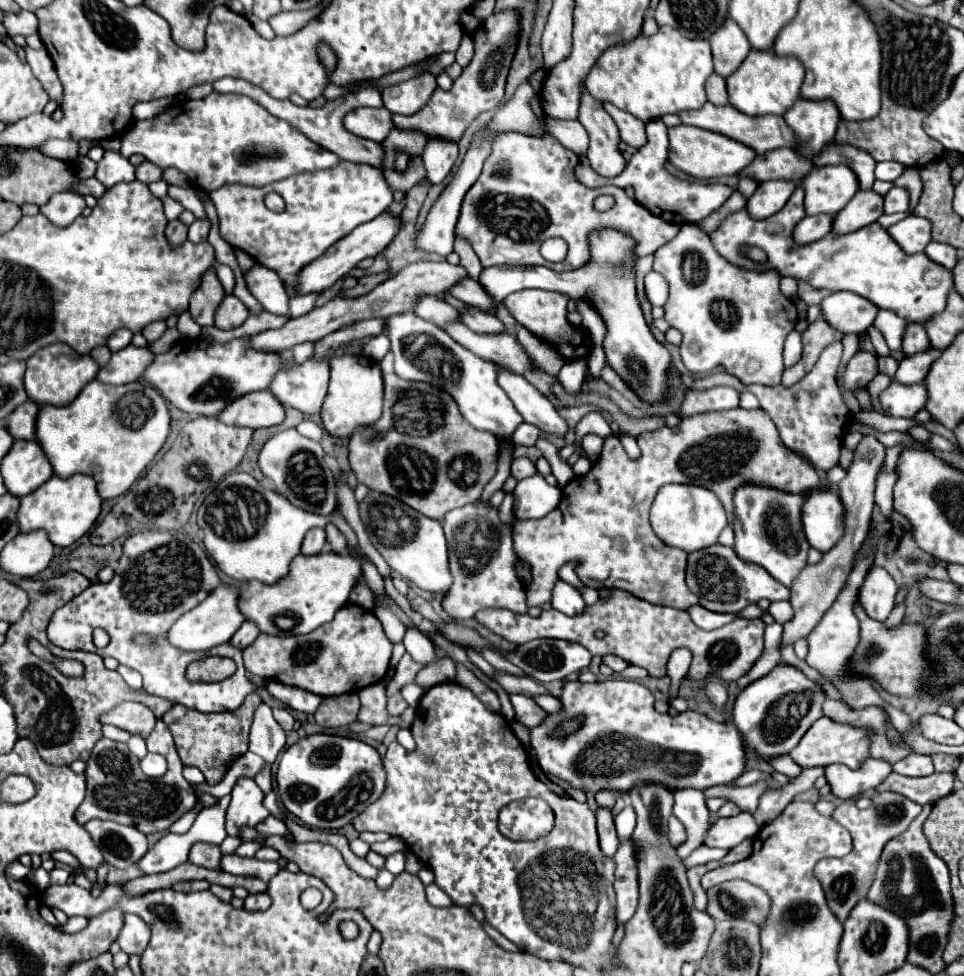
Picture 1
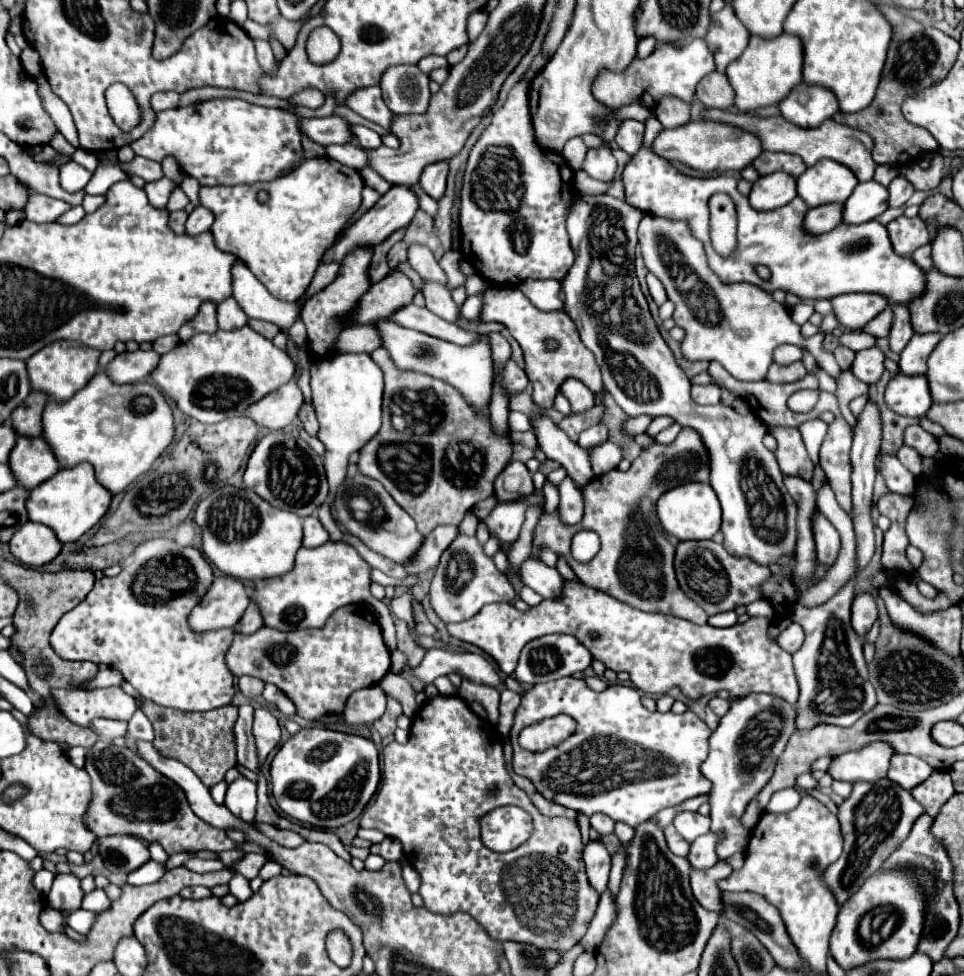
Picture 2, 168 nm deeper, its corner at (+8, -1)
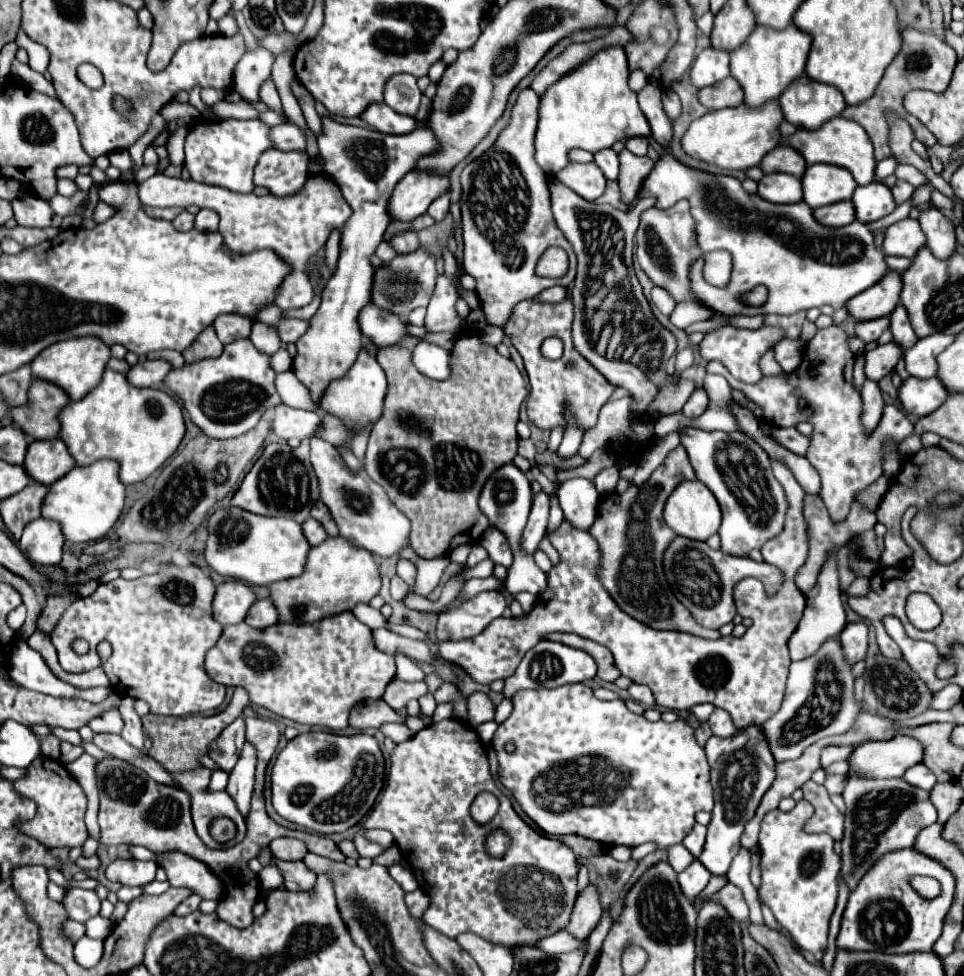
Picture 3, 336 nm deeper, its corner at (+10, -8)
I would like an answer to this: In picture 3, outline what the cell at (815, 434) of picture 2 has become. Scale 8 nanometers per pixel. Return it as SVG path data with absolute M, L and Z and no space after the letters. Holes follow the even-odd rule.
M775 428L773 430L773 438L785 446L789 452L793 454L801 454L805 456L809 446L811 446L811 438L809 436L803 436L797 428Z

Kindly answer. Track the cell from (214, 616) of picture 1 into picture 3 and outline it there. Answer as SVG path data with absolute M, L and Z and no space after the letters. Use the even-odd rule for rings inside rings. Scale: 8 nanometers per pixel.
M229 580L217 586L213 598L213 620L221 626L231 626L243 622L251 604L255 602L255 594L245 582Z

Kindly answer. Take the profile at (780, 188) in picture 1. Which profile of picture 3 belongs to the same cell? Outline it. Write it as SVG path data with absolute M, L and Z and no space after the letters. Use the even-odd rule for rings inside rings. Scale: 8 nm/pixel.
M785 174L763 176L759 180L757 194L771 204L795 204L795 202L803 200L801 182L797 178L785 176Z

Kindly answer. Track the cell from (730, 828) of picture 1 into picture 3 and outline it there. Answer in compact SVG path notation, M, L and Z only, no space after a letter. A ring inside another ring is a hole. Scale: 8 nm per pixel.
M695 858L693 864L679 874L679 884L681 884L681 890L685 892L685 896L695 898L697 894L703 892L709 878L711 878L711 872L707 872L705 866Z

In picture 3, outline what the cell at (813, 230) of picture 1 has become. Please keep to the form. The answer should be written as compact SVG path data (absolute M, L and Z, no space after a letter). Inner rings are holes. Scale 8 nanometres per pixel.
M849 200L817 208L817 210L813 210L813 216L815 216L815 220L819 224L829 226L829 228L841 228L841 226L847 226L847 224L851 224L855 220L853 204Z

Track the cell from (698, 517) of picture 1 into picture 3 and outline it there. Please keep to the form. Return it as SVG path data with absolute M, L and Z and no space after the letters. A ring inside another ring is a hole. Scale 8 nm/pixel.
M685 480L669 496L663 510L665 524L677 534L705 542L721 526L721 510L711 490L699 480Z

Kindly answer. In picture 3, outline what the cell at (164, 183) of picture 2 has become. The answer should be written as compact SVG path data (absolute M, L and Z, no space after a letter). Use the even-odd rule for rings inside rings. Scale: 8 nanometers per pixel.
M325 172L309 174L303 188L291 196L237 194L221 186L207 186L207 184L197 184L193 180L155 174L139 184L139 198L145 206L153 208L169 208L169 206L187 208L195 204L199 208L215 210L221 218L219 232L223 236L225 246L231 252L251 254L255 250L273 250L281 260L287 260L291 272L283 278L281 288L277 290L275 296L275 304L281 310L301 308L311 302L313 288L307 278L307 262L325 246L329 234L335 228L343 228L349 216L353 214L337 182Z

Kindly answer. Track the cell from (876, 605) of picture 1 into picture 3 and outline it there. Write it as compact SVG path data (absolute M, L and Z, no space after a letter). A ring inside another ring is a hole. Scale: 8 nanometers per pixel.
M865 622L847 624L843 628L839 640L841 640L841 646L845 648L845 656L851 664L863 660L865 652L867 652L867 624Z

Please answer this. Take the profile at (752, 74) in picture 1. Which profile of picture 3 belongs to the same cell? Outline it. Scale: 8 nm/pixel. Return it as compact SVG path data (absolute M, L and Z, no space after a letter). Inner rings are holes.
M789 24L785 32L773 32L771 28L755 28L737 52L731 52L731 76L741 84L745 92L743 104L747 108L759 108L771 100L777 100L781 92L797 80L807 62L811 48L811 36Z

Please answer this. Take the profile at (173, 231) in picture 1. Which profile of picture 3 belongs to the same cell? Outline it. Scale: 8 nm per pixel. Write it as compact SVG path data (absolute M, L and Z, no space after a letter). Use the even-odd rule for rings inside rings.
M183 210L183 212L173 220L173 226L175 226L177 230L181 230L181 232L191 230L191 228L193 228L193 214L189 214L189 212Z

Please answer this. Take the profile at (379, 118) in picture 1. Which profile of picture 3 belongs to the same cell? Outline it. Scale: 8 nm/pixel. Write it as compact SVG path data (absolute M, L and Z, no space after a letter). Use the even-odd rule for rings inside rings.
M287 122L287 124L279 124L279 126L273 126L273 142L275 142L275 148L279 150L297 150L297 152L305 152L307 150L307 136L305 132Z

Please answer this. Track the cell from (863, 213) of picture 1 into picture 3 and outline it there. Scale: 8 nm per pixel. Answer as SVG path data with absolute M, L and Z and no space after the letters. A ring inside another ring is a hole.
M871 182L869 186L857 186L857 190L853 192L853 206L857 220L863 224L881 220L895 210L891 190L881 182Z

